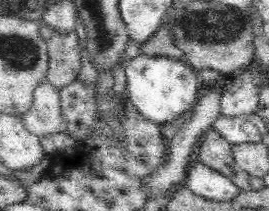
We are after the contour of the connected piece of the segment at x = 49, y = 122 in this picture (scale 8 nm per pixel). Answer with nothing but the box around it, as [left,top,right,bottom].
[19,81,65,137]

